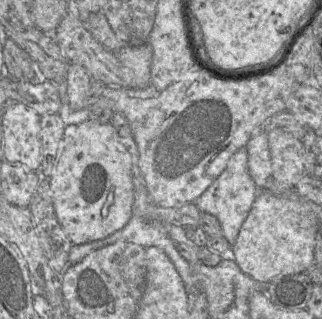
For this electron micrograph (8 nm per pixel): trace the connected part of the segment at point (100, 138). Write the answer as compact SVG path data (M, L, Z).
M86 120L80 123L67 122L64 130L64 135L60 141L57 152L57 163L50 178L51 197L55 210L56 217L64 229L65 233L73 244L84 244L93 242L95 240L102 240L114 232L122 229L134 215L134 201L135 201L135 183L132 173L131 156L124 145L118 140L114 127L110 122L98 123Z

